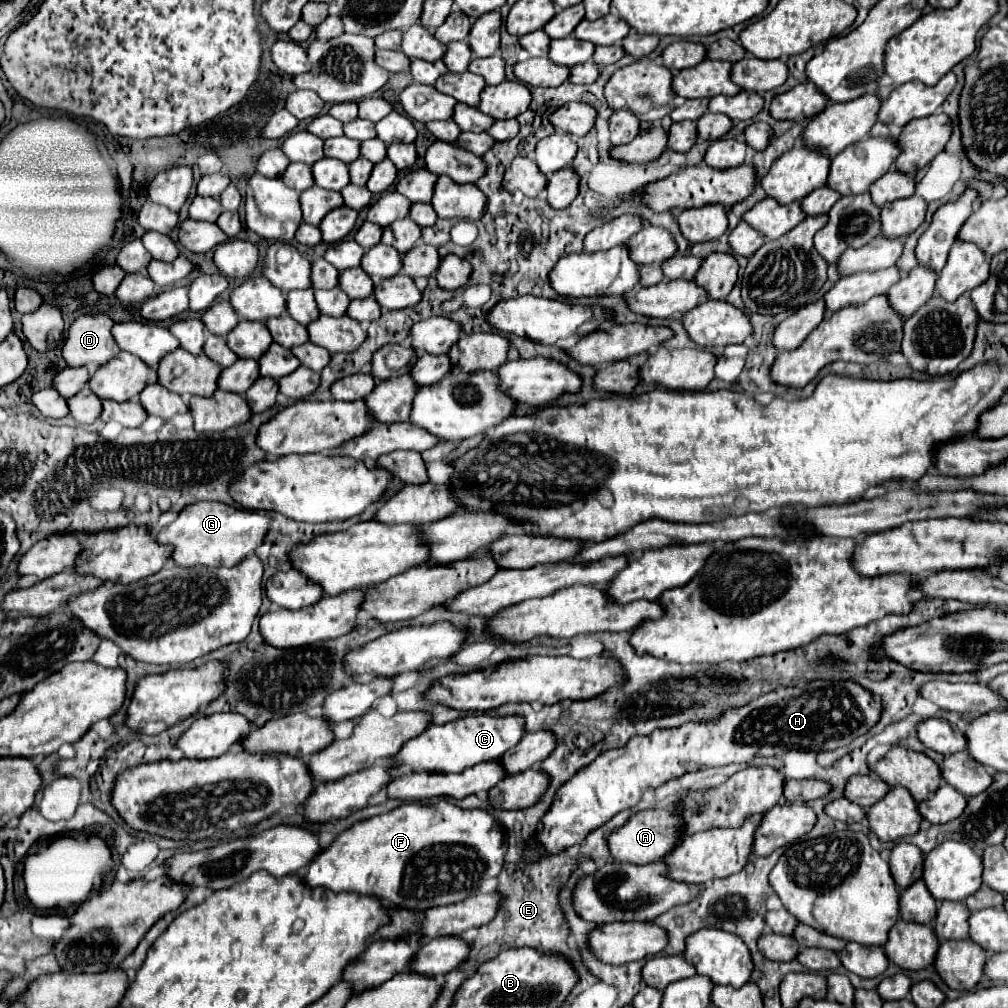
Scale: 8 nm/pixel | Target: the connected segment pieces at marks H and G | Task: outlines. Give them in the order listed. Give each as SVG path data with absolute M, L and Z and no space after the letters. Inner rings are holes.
M809 681L805 685L795 687L777 687L761 695L759 699L725 711L719 719L713 721L699 721L699 723L683 723L671 729L659 729L651 735L637 735L627 741L627 745L619 749L611 749L599 755L591 765L583 767L571 781L567 781L559 795L555 795L553 805L549 807L547 815L543 817L543 831L537 835L537 841L549 851L559 853L565 847L581 845L589 831L607 823L615 813L623 809L633 809L647 789L657 789L669 779L677 779L687 771L697 771L705 767L719 767L729 763L751 763L757 755L783 755L787 751L823 751L827 741L835 743L851 743L855 737L865 735L883 713L883 703L871 695L865 687L855 681Z
M199 501L195 505L185 507L177 519L161 529L157 535L159 543L173 545L173 561L179 567L233 567L251 555L259 545L263 545L271 519L267 515L247 511L235 505L217 503L217 501Z

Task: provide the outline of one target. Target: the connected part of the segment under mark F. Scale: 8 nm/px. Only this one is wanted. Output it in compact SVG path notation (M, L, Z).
M445 799L433 805L403 803L389 813L359 821L343 831L325 851L321 851L321 855L311 861L305 881L311 887L327 887L331 891L355 891L361 895L375 893L375 897L387 903L391 901L399 907L425 913L427 909L459 903L475 895L485 879L499 875L505 853L505 831L485 809L461 809Z

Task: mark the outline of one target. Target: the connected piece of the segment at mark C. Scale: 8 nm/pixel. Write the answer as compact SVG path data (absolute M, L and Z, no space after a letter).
M467 715L445 725L431 725L419 737L407 741L403 749L395 755L395 765L409 765L415 771L427 773L461 773L481 761L495 761L507 749L515 747L525 735L523 715Z

